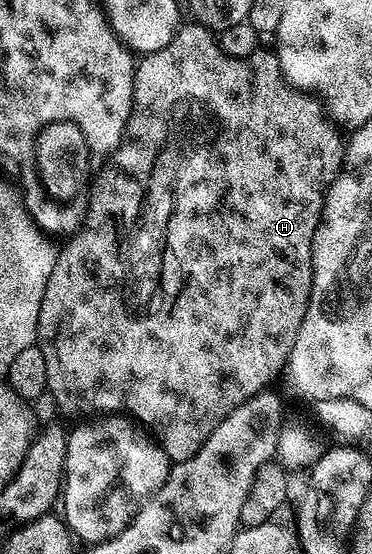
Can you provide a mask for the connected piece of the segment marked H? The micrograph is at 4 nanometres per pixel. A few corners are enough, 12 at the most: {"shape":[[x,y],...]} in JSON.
{"shape":[[183,23],[40,302],[187,460],[287,371],[344,140]]}

